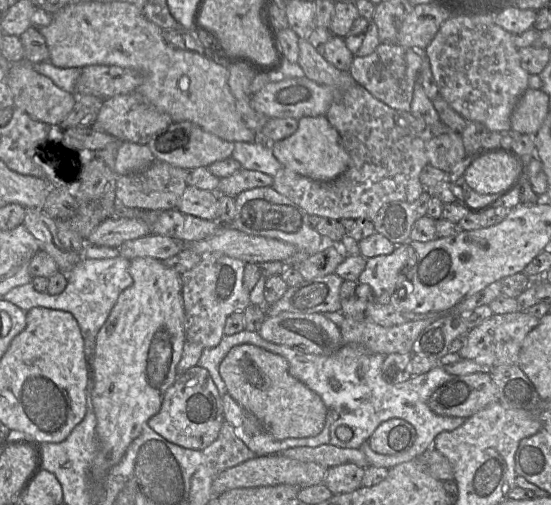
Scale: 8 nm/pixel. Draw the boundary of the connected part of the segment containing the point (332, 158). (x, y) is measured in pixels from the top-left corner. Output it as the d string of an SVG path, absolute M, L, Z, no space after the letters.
M325 115L300 118L297 130L289 137L273 142L271 149L282 166L317 181L333 180L344 173L349 165L349 155L340 135Z

